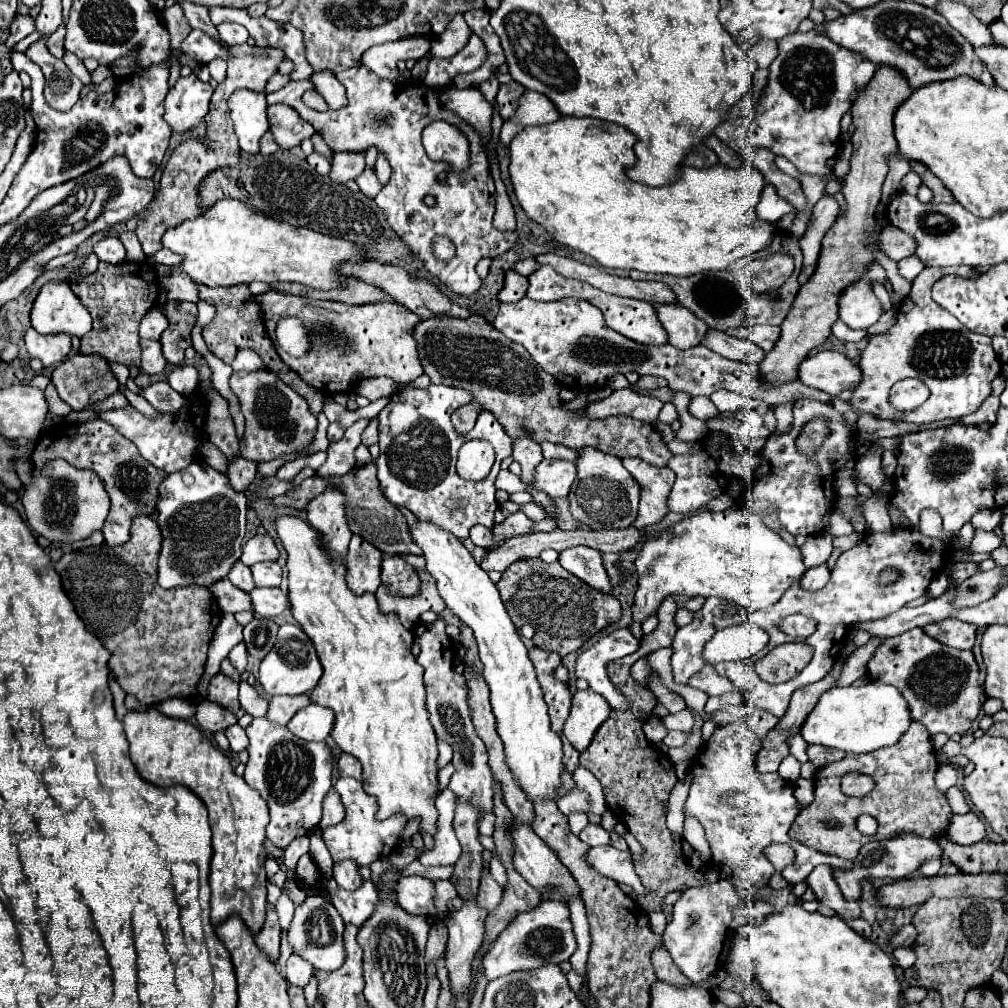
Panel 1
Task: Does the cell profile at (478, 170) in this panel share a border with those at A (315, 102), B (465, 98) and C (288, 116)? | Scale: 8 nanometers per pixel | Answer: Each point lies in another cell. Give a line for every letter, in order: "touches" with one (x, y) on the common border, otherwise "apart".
A: touches (313, 108)
B: touches (478, 131)
C: touches (302, 118)

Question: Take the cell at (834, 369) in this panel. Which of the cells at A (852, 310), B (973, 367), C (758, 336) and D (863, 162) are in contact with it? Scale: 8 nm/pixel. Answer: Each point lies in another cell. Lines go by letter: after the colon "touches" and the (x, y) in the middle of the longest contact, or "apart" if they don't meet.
A: apart
B: touches (860, 374)
C: apart
D: touches (799, 365)

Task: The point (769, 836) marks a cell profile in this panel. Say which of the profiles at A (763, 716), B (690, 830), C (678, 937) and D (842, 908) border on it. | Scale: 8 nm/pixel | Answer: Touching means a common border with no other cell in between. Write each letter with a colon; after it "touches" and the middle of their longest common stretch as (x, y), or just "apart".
A: touches (753, 731)
B: touches (705, 835)
C: touches (733, 883)
D: touches (815, 867)

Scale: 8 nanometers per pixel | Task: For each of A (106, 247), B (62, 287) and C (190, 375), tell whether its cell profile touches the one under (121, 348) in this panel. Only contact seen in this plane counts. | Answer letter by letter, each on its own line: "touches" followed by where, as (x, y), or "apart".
A: touches (111, 264)
B: touches (85, 308)
C: apart

